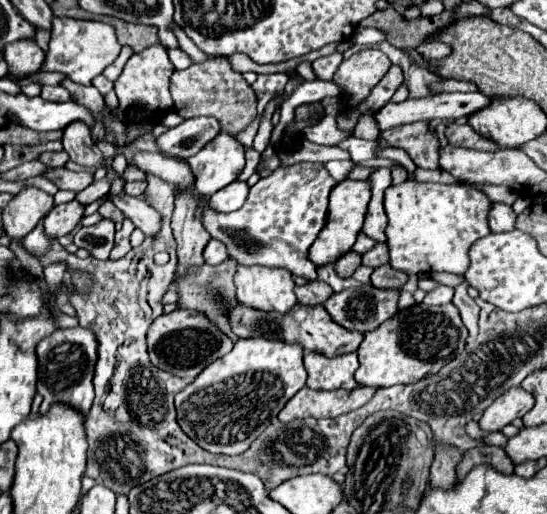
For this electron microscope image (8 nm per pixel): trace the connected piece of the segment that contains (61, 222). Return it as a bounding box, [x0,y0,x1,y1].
[44,200,84,238]

